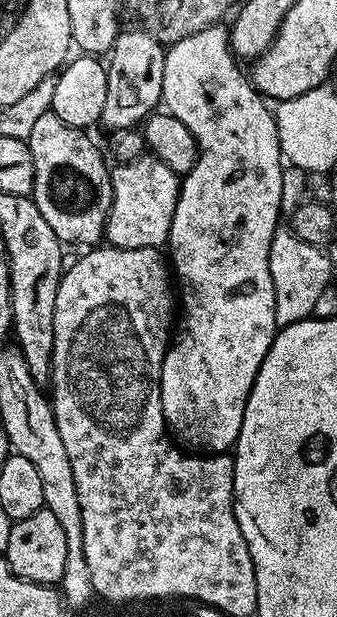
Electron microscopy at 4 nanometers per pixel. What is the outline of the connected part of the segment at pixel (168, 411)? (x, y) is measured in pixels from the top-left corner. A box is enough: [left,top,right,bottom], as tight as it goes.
[160,25,278,453]

